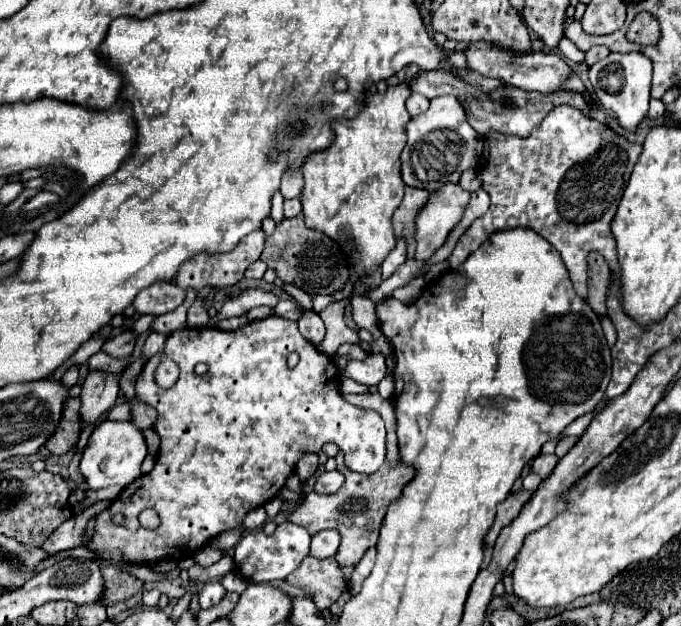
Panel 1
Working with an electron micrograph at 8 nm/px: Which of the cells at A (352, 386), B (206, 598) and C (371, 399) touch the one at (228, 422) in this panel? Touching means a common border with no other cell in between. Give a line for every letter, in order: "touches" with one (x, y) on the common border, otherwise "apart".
A: touches (339, 386)
B: apart
C: touches (370, 409)

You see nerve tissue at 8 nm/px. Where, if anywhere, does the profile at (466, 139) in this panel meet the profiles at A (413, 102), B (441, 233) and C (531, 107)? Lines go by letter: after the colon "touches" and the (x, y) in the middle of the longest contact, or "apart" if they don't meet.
A: touches (424, 111)
B: touches (446, 184)
C: touches (464, 108)

